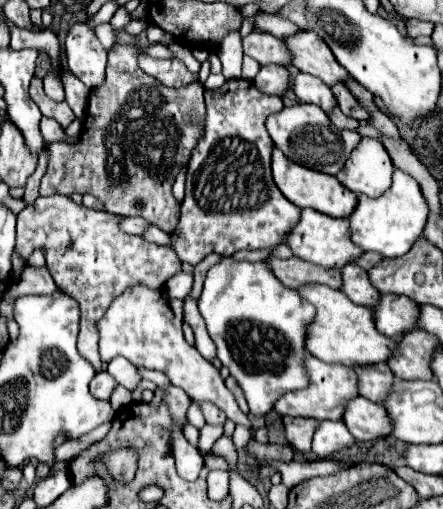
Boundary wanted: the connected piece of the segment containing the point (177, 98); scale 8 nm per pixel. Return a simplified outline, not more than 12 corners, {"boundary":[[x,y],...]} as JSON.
{"boundary":[[108,52],[78,144],[40,196],[92,194],[172,234],[204,134],[204,86],[166,88]]}

